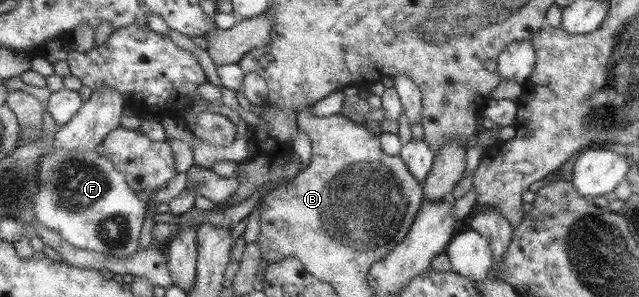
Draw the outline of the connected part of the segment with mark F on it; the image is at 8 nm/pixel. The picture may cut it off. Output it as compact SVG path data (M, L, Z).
M51 149L39 160L38 186L39 193L34 197L35 217L45 227L50 227L61 234L64 241L82 250L98 251L120 258L129 258L139 251L141 231L151 206L143 199L139 199L126 175L98 150Z

